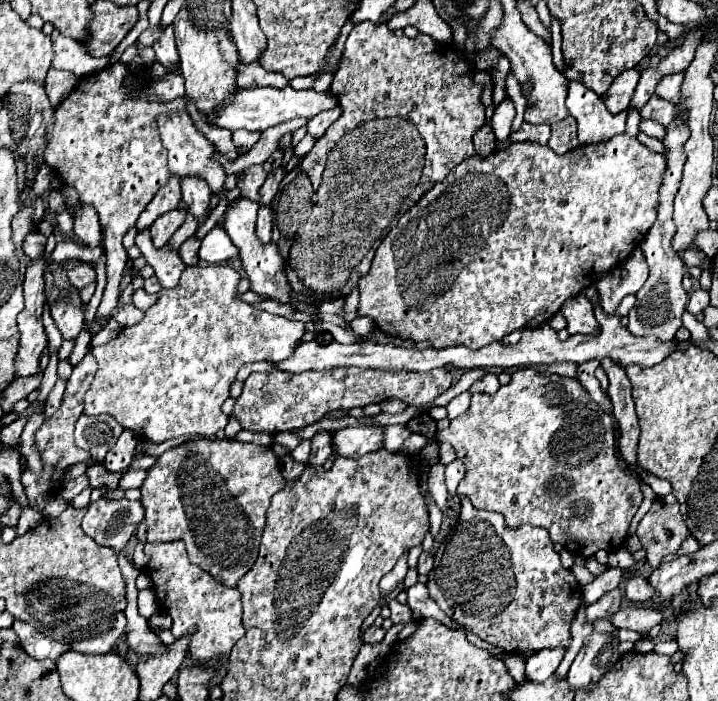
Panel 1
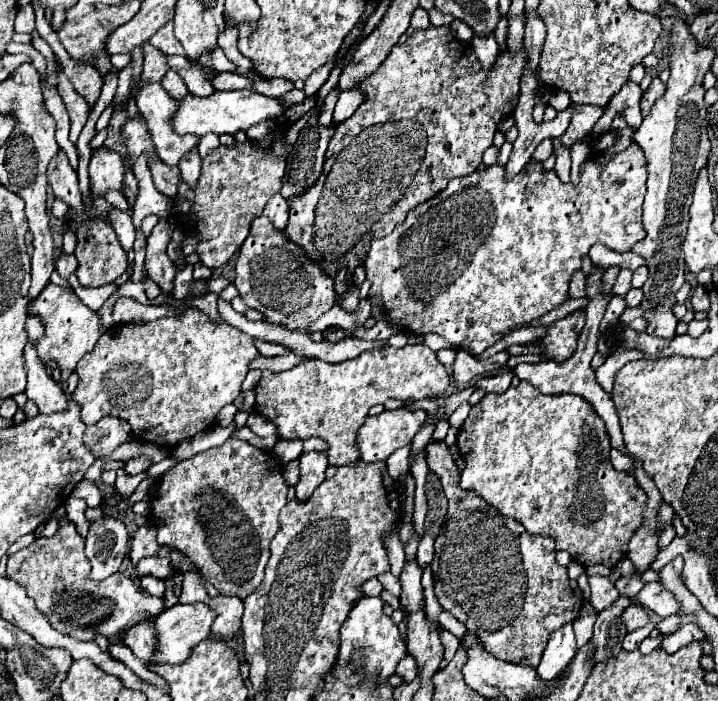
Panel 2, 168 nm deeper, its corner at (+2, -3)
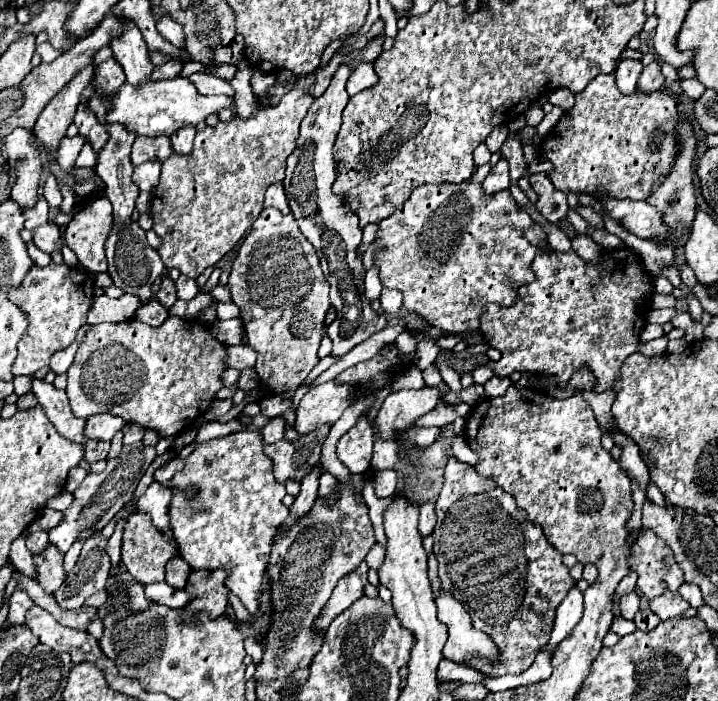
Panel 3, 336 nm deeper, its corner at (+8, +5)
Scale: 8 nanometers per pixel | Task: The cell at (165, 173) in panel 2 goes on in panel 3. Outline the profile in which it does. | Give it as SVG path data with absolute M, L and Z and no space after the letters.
M137 136L133 142L133 150L131 150L131 160L133 164L141 164L145 160L165 160L171 154L171 142L167 136L155 136L155 138L147 138L147 136Z

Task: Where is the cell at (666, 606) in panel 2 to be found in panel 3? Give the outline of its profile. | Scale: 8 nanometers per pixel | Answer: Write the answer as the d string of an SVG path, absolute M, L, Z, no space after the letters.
M665 592L663 596L655 598L649 602L649 608L661 618L661 620L669 620L675 618L679 614L683 614L689 608L689 602L683 600L677 592Z

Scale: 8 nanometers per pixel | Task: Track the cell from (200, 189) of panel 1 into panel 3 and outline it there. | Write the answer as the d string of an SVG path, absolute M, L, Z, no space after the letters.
M183 126L183 130L175 130L175 134L171 134L173 150L179 154L191 154L195 132L197 130L193 126Z

